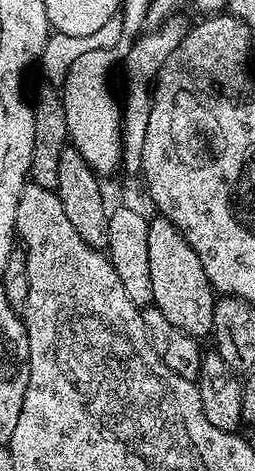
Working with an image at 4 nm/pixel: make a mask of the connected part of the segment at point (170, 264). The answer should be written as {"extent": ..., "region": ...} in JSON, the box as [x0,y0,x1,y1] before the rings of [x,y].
{"extent":[147,215,218,338],"region":[[[158,215],[149,220],[147,250],[151,265],[152,307],[157,308],[171,322],[171,326],[179,326],[185,336],[194,338],[208,337],[215,322],[215,306],[218,297],[215,295],[213,283],[203,274],[203,266],[195,250],[183,238],[180,232],[166,216]]]}

